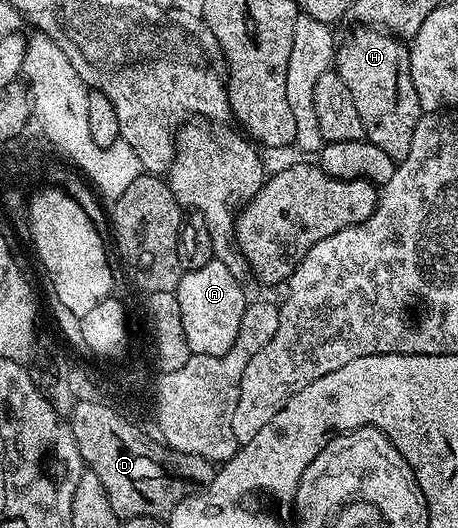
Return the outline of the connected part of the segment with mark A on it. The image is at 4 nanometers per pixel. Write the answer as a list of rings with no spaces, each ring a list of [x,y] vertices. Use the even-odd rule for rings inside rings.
[[[217,261],[204,265],[204,269],[183,271],[176,294],[191,355],[223,355],[232,349],[248,302],[246,290],[242,282],[232,277],[228,268]]]

